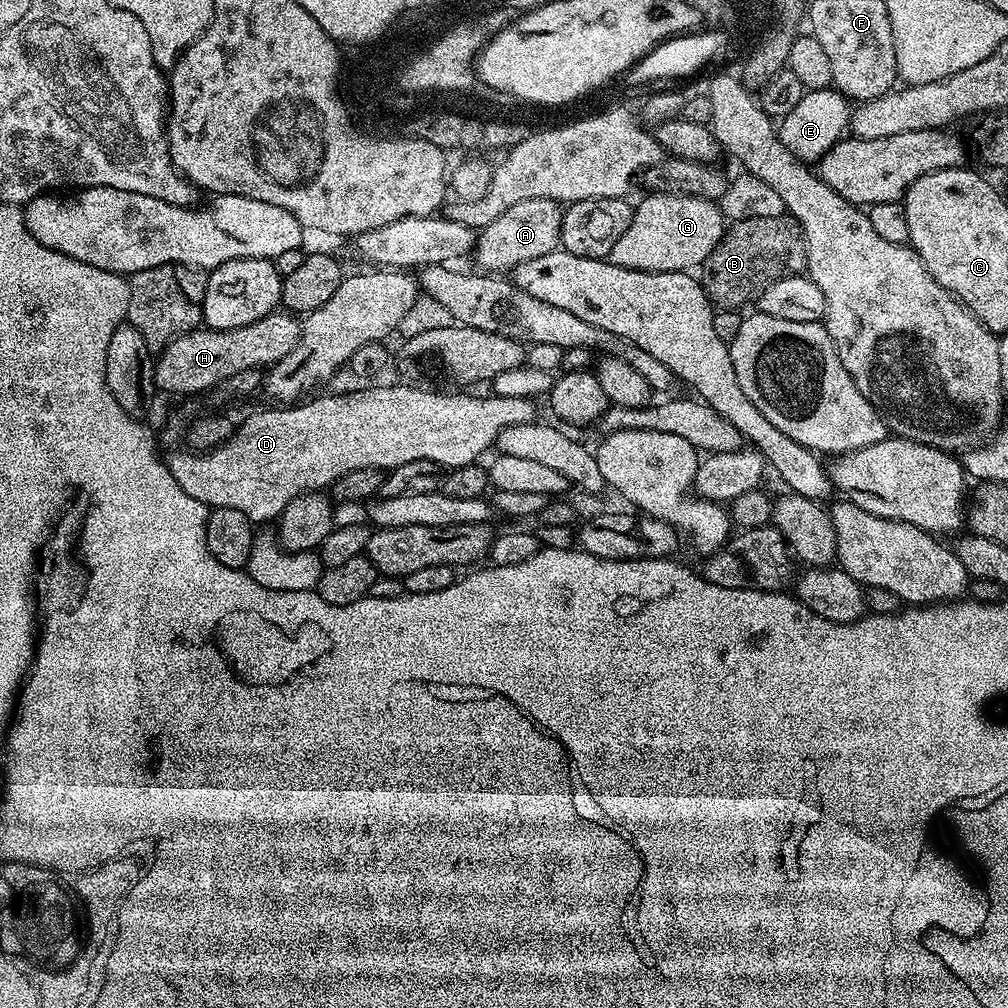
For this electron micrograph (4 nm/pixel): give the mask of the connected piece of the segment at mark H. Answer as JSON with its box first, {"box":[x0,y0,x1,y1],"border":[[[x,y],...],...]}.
{"box":[155,310,301,396],"border":[[[277,310],[250,326],[234,330],[219,332],[201,326],[195,332],[185,332],[183,336],[177,336],[175,340],[165,343],[162,348],[164,353],[155,357],[156,387],[161,393],[177,392],[180,396],[190,396],[194,392],[204,392],[215,384],[223,385],[224,380],[242,370],[267,369],[294,350],[299,342],[300,330],[301,321],[295,315]]]}

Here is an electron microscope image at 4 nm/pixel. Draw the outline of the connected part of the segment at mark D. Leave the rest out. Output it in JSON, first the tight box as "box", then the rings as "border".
{"box":[166,382,537,526],"border":[[[408,382],[400,383],[404,384],[392,384],[389,388],[364,388],[361,392],[348,392],[345,396],[317,395],[312,398],[317,400],[309,399],[291,406],[268,406],[272,408],[265,412],[252,412],[241,424],[239,422],[232,436],[219,447],[199,454],[192,450],[169,451],[172,453],[166,456],[168,469],[174,482],[178,482],[190,498],[202,502],[209,509],[242,510],[253,525],[260,526],[263,520],[275,521],[279,518],[294,498],[327,489],[327,484],[335,485],[354,470],[391,470],[405,462],[419,460],[429,460],[444,470],[475,464],[488,447],[491,449],[495,445],[502,430],[531,424],[537,419],[536,404],[526,397],[427,392],[424,388],[411,388]]]}

